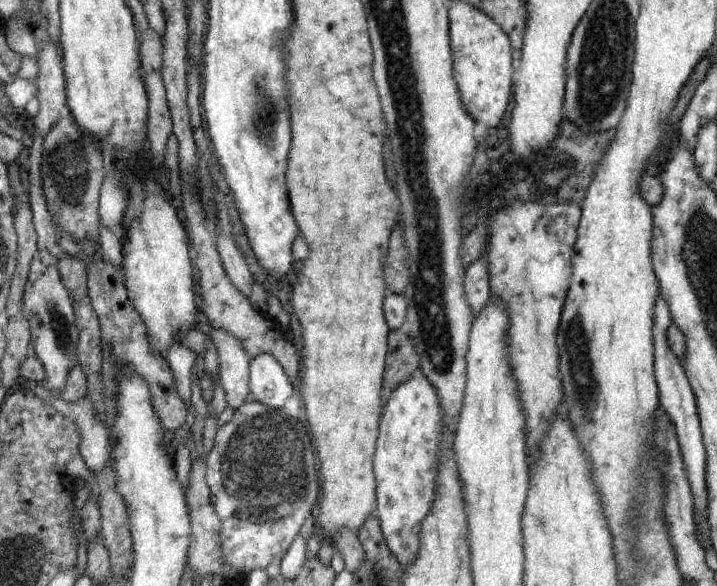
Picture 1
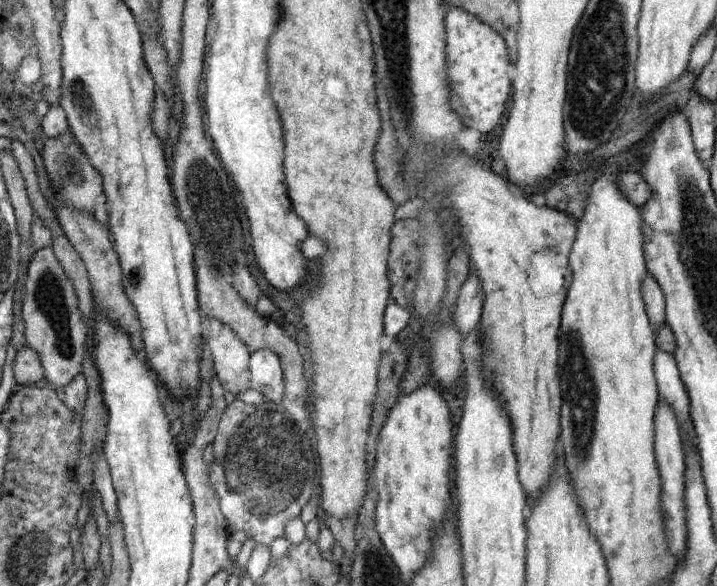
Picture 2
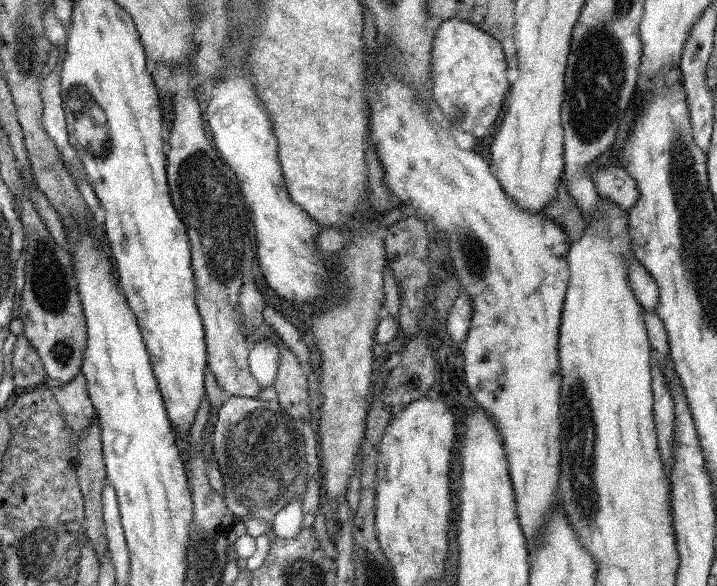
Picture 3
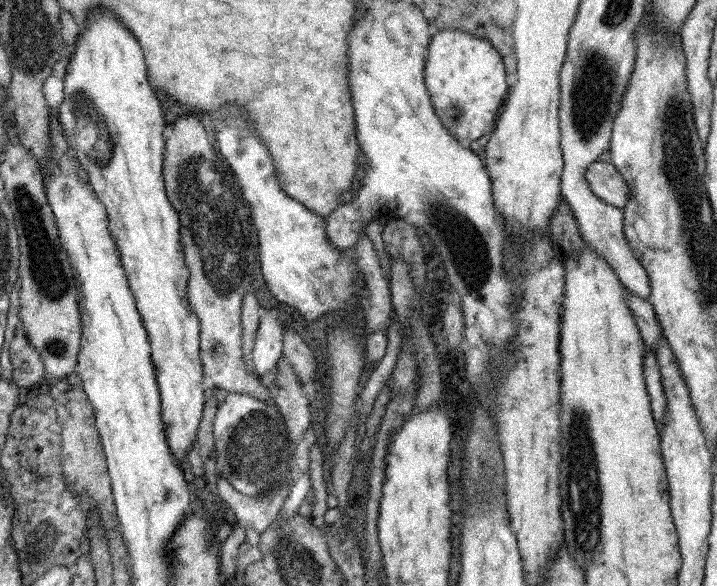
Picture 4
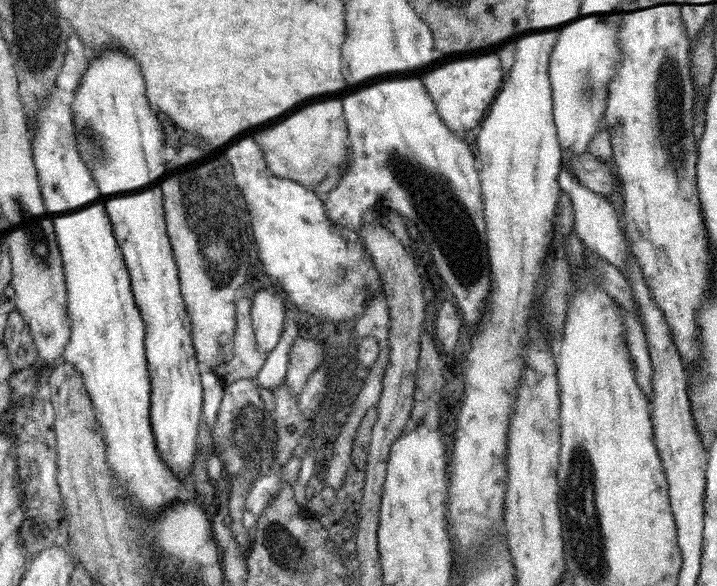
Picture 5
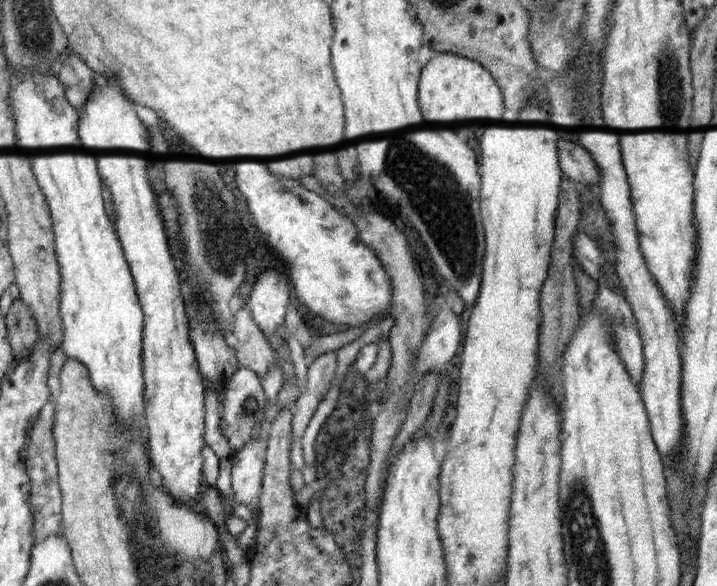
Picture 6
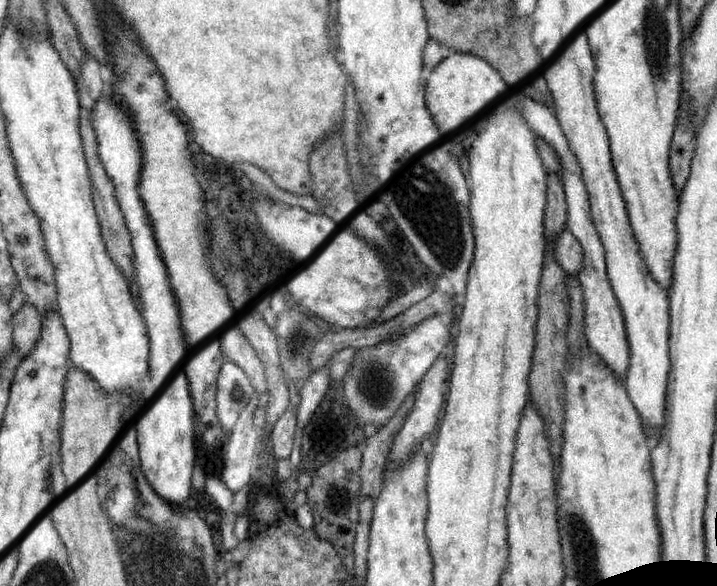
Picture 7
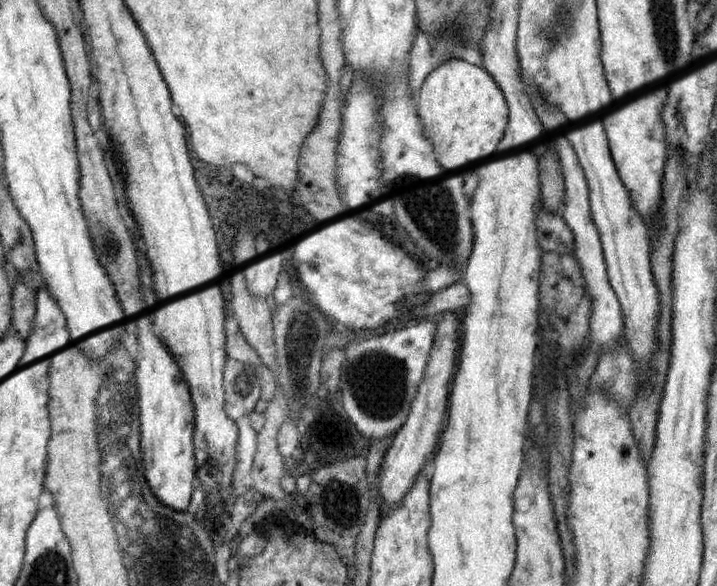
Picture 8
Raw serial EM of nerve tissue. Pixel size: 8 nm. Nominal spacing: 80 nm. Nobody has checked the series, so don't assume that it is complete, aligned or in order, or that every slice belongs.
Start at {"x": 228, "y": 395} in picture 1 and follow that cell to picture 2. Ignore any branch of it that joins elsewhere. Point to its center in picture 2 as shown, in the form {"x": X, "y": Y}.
{"x": 231, "y": 356}

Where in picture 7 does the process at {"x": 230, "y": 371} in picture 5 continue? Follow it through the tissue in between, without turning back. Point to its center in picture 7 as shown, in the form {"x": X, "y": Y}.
{"x": 236, "y": 347}

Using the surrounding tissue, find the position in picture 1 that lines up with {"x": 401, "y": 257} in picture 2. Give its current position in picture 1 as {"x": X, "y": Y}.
{"x": 401, "y": 257}

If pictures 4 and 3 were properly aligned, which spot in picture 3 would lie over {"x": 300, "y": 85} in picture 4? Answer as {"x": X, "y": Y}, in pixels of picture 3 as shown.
{"x": 300, "y": 85}

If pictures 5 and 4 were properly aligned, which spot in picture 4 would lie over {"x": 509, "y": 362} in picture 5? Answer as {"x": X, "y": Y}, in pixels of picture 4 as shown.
{"x": 511, "y": 367}

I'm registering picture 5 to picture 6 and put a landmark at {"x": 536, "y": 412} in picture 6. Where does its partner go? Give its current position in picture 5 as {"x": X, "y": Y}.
{"x": 535, "y": 412}

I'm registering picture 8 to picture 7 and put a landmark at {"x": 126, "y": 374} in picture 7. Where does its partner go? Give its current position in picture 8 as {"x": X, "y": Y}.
{"x": 112, "y": 353}

